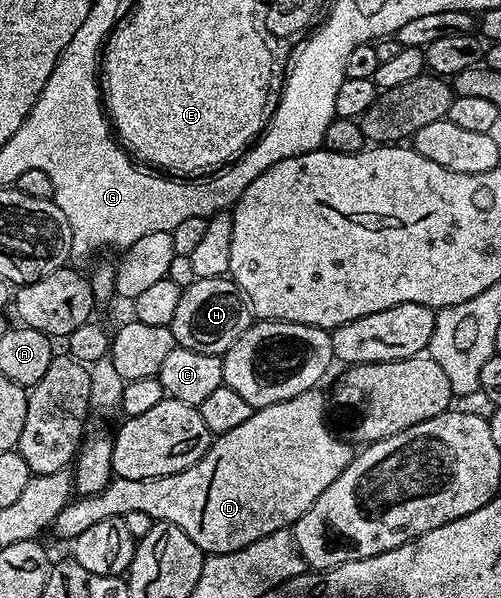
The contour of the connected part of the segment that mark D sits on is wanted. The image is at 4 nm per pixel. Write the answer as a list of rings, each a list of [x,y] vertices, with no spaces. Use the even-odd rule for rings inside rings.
[[[318,388],[310,389],[288,401],[256,408],[249,415],[249,419],[245,419],[245,423],[241,423],[241,427],[233,427],[233,431],[225,431],[218,434],[205,451],[203,458],[197,463],[193,463],[185,471],[174,473],[173,475],[165,475],[164,477],[154,477],[153,479],[115,477],[100,493],[72,499],[61,511],[61,515],[57,515],[57,519],[51,528],[52,532],[56,533],[64,543],[70,543],[74,541],[77,535],[81,535],[81,531],[87,530],[88,527],[93,527],[93,523],[101,523],[101,519],[109,519],[110,517],[123,518],[125,515],[129,515],[129,511],[142,511],[144,515],[149,515],[155,522],[164,521],[165,523],[173,523],[177,527],[181,527],[181,531],[185,531],[185,535],[189,535],[189,539],[193,539],[193,543],[197,543],[197,547],[203,550],[204,554],[210,555],[212,553],[232,553],[241,547],[249,547],[249,543],[257,543],[257,539],[265,539],[265,535],[273,535],[273,531],[281,531],[294,526],[296,519],[301,515],[305,515],[305,511],[309,511],[309,507],[313,507],[317,495],[321,495],[321,491],[325,491],[325,487],[329,487],[329,483],[333,483],[333,479],[337,479],[337,475],[341,475],[341,471],[345,471],[345,467],[351,462],[353,456],[352,446],[342,436],[339,436],[339,438],[331,434],[332,426],[329,424],[329,405],[325,400],[324,394],[322,397],[319,392]]]

